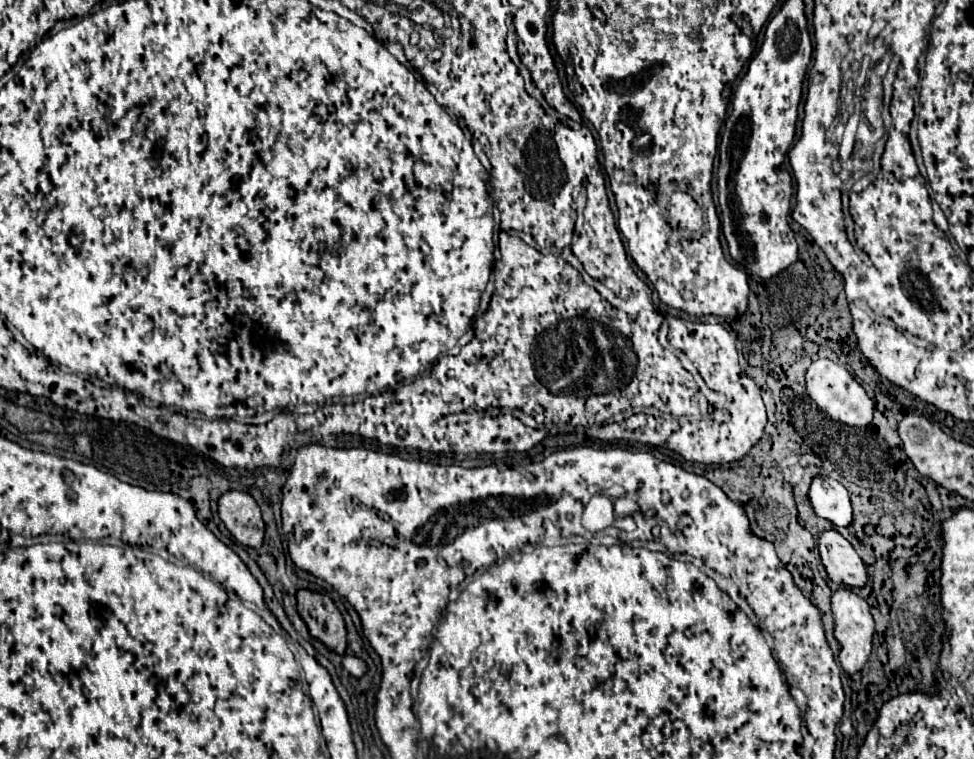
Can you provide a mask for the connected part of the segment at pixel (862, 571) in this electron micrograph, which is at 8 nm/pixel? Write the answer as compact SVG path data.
M835 529L819 535L819 553L833 583L847 587L865 587L867 569L853 545Z

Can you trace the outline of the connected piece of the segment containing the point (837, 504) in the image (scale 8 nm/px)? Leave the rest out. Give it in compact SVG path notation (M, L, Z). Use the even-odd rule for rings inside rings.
M817 475L809 489L809 499L815 509L815 513L827 521L831 521L835 527L849 527L853 521L853 509L849 501L847 489L831 479Z

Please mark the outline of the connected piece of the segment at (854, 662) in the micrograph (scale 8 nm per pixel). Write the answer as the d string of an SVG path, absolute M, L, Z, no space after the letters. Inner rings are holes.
M837 589L831 597L831 609L835 615L835 623L837 623L835 625L835 637L843 647L838 655L838 662L845 672L853 676L861 671L869 658L873 647L875 623L873 623L867 601L861 599L851 589Z

